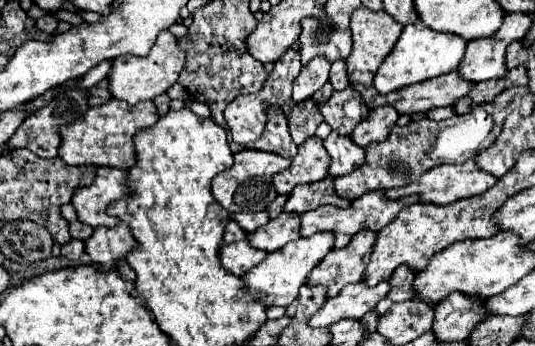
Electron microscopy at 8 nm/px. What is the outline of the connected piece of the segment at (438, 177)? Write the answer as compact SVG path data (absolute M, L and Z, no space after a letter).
M473 159L461 163L461 165L439 165L433 167L433 171L425 171L425 175L421 175L419 181L411 183L409 187L399 187L393 191L385 191L387 199L399 199L399 197L407 197L407 195L419 195L419 203L433 203L433 205L449 205L455 203L459 199L467 199L467 197L475 197L485 193L487 189L491 189L497 183L497 179L485 171L481 171Z

